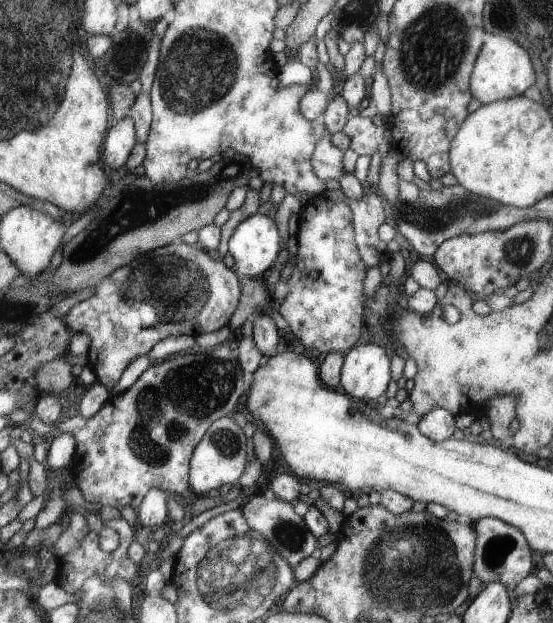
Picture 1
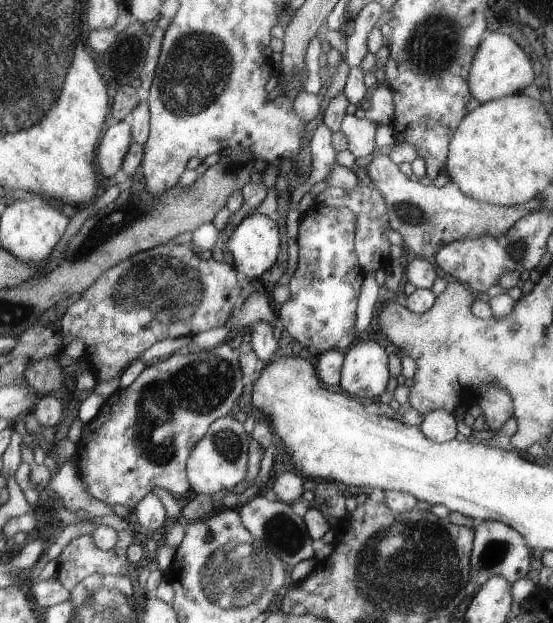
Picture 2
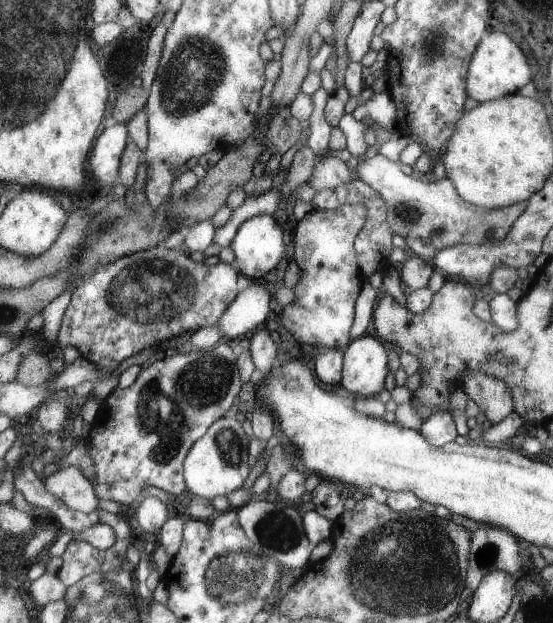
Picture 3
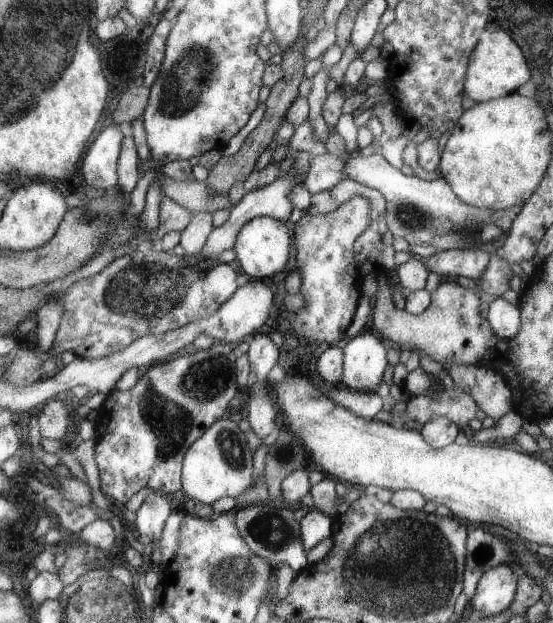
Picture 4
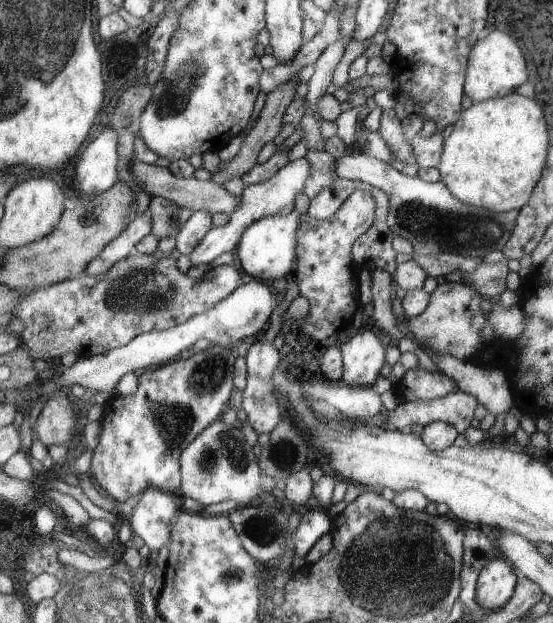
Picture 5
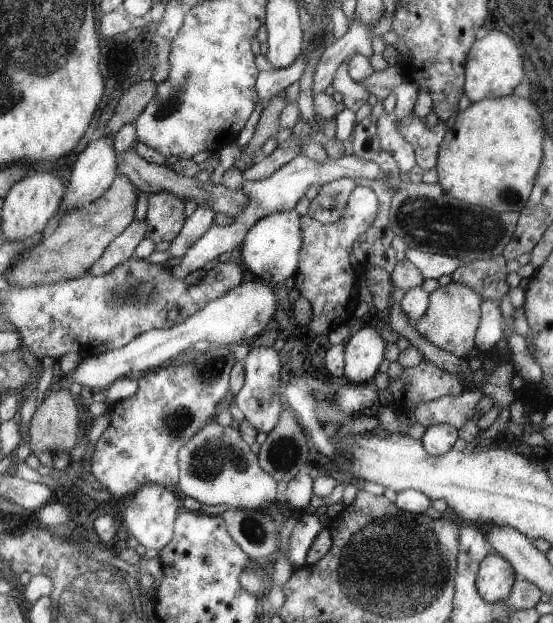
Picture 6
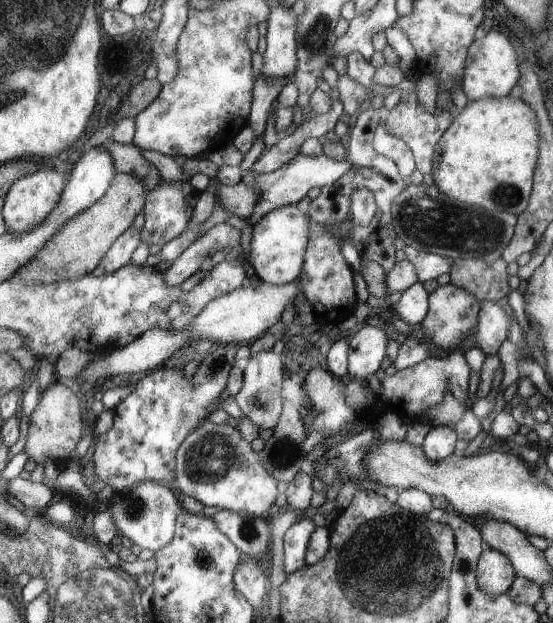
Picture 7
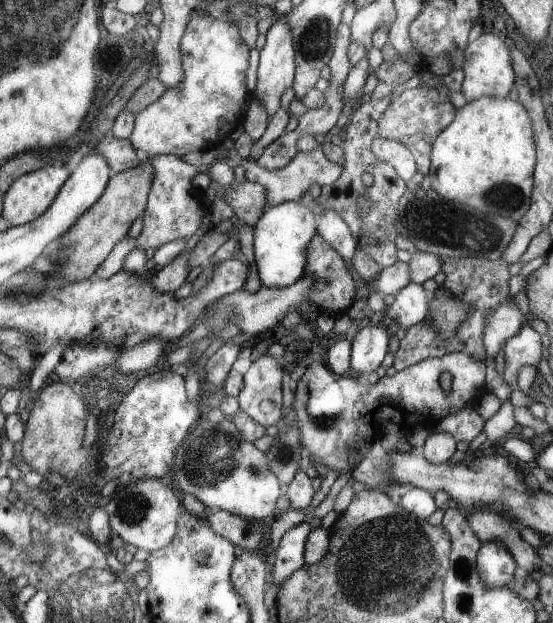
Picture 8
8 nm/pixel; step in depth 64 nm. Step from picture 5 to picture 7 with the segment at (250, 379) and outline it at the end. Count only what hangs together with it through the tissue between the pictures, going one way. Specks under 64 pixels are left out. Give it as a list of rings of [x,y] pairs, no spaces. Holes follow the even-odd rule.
[[[263,350],[263,352],[248,358],[246,365],[247,367],[242,372],[243,384],[241,390],[234,396],[235,402],[242,415],[249,418],[261,431],[273,429],[279,419],[282,408],[280,393],[284,378],[283,370],[281,370],[283,368],[281,356],[271,352],[271,350],[267,350],[267,352]]]

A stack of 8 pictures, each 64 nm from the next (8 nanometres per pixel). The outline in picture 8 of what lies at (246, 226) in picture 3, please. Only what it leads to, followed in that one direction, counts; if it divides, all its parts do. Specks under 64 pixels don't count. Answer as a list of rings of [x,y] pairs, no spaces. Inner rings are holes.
[[[299,200],[286,201],[285,203],[271,206],[265,209],[257,224],[253,226],[253,261],[259,282],[263,288],[285,288],[296,283],[297,280],[304,276],[308,266],[307,248],[312,240],[316,238],[316,211],[309,206],[299,204]]]

